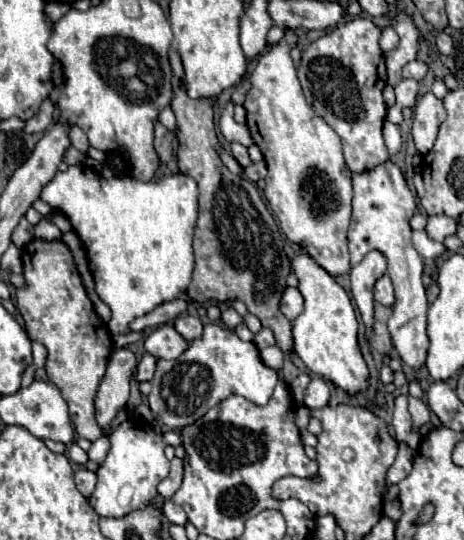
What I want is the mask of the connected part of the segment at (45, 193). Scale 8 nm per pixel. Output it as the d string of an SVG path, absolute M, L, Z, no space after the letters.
M69 166L65 172L59 170L53 180L43 186L41 200L47 202L51 210L67 216L73 230L83 240L97 284L97 294L113 312L113 318L109 320L109 330L113 334L129 332L127 324L133 318L185 294L195 266L191 244L197 220L197 184L191 176L173 174L149 182L141 182L133 176L105 180L85 166Z

